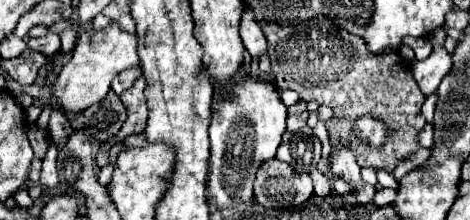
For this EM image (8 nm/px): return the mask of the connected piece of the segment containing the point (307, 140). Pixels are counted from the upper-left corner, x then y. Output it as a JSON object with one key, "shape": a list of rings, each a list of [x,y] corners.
{"shape":[[[304,126],[298,132],[284,132],[276,158],[288,162],[296,172],[302,172],[302,166],[312,164],[316,154],[320,160],[320,150],[320,140],[312,134],[312,128]]]}

